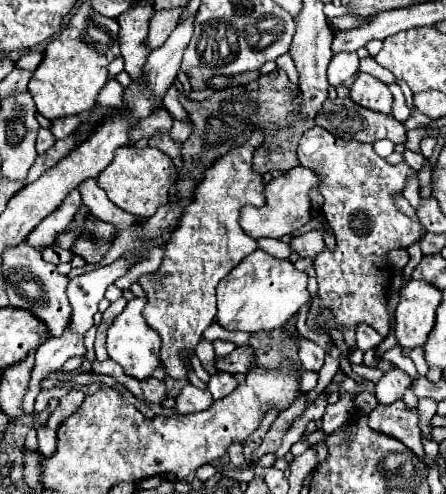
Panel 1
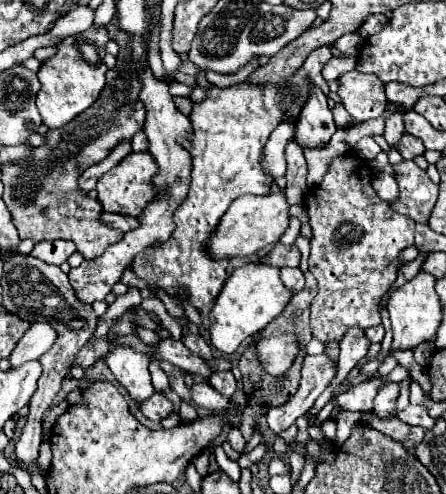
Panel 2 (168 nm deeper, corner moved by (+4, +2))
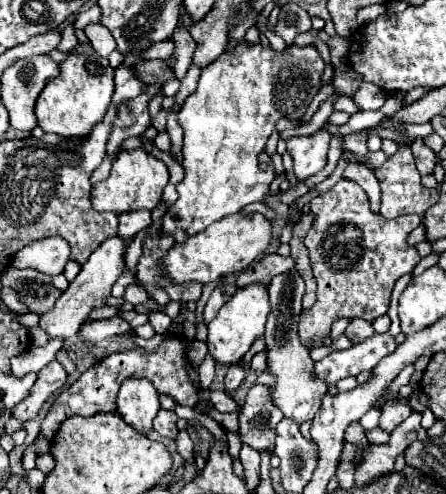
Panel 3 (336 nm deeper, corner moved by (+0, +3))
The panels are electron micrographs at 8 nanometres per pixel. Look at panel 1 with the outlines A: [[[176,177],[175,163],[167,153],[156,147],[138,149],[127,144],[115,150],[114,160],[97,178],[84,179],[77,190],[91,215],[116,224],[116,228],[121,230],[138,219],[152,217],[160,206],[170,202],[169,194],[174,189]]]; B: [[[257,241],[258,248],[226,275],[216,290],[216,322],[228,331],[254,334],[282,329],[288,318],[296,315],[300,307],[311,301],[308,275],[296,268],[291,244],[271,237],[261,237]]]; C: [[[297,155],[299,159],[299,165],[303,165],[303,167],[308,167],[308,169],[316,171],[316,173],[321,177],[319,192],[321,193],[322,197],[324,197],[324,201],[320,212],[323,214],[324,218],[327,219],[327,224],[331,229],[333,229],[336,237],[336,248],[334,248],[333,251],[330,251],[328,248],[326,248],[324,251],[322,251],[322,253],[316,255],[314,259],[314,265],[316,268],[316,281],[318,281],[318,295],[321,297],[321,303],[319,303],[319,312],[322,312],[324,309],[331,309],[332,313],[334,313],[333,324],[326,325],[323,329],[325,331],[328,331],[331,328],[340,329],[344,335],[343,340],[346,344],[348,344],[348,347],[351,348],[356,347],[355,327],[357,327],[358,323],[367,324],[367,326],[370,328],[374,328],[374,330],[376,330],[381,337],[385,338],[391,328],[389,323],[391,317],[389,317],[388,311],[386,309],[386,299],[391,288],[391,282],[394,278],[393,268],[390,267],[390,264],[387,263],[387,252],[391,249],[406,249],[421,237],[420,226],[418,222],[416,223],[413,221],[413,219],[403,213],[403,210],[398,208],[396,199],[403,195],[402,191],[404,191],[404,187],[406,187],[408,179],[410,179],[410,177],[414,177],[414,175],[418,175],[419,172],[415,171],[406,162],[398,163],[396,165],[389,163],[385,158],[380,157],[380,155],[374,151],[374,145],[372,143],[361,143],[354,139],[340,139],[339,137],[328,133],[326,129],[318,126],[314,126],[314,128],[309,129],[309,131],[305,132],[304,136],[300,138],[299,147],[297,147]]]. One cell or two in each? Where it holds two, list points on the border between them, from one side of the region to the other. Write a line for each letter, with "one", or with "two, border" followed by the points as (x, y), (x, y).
A: two, border (97, 178), (97, 184), (115, 204), (138, 218)
B: two, border (258, 248), (279, 258), (291, 257)
C: one

